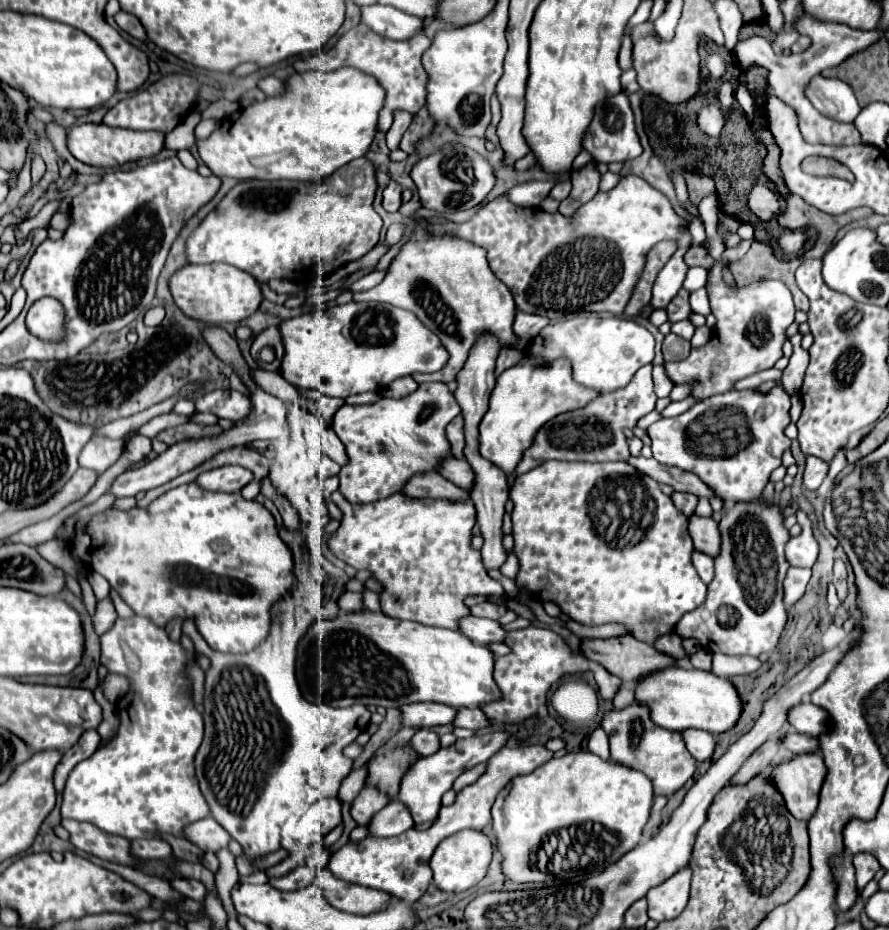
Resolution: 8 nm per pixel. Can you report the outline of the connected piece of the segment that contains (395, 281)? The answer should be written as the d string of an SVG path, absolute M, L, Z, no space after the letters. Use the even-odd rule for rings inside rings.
M420 222L420 228L414 232L412 240L404 244L400 254L388 268L388 274L382 284L370 288L368 292L354 294L354 302L386 302L408 312L414 312L422 324L426 324L448 350L448 364L440 372L432 374L412 374L412 378L422 382L452 382L462 370L470 348L484 334L498 338L500 346L510 346L516 350L526 348L526 340L520 340L514 330L516 304L506 284L502 284L490 270L486 252L480 246L474 246L466 240L450 236L428 236L426 222Z

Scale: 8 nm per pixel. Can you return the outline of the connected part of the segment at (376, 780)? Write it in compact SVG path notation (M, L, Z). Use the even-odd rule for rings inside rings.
M410 742L390 750L384 756L374 756L366 762L368 776L366 784L378 788L382 794L386 794L390 800L398 796L402 776L410 770L412 762L416 762L420 756L410 748Z

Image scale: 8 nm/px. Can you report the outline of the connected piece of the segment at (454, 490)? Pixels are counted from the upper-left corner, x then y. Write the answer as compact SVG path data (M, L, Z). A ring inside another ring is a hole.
M422 472L404 484L402 494L410 498L446 498L446 500L462 500L468 498L468 490L458 488L456 484L442 478L438 472Z

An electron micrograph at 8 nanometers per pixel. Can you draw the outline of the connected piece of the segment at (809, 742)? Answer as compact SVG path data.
M786 732L786 734L782 734L780 744L782 744L788 752L792 752L792 754L814 752L814 750L818 750L818 742L816 742L816 738L812 738L812 736L804 736L804 734L798 734L798 732Z

